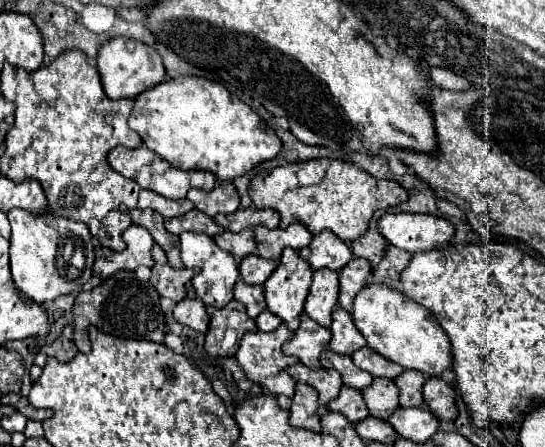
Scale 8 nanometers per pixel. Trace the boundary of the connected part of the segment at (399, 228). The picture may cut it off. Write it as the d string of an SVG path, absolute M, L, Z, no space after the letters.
M388 213L378 221L378 227L394 247L408 253L438 249L456 233L448 219L416 213Z

